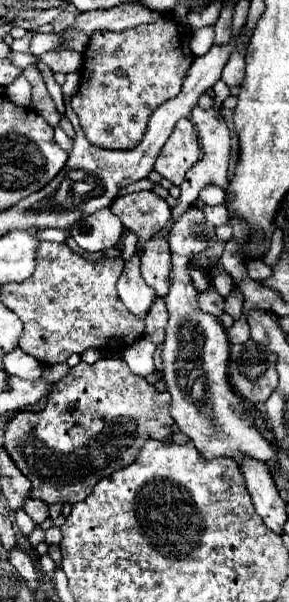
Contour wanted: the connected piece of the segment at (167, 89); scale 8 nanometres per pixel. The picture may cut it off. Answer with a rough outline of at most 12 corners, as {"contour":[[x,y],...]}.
{"contour":[[174,16],[98,30],[72,108],[132,150],[196,58]]}

